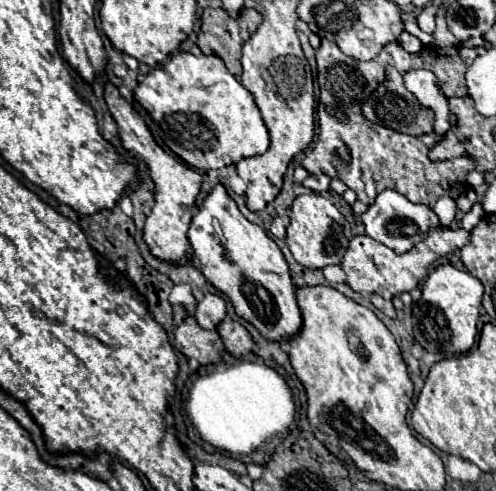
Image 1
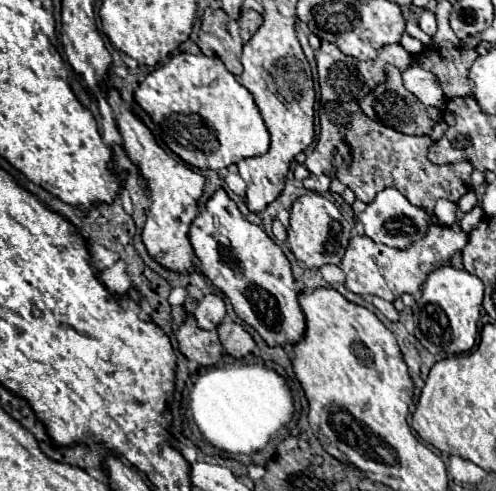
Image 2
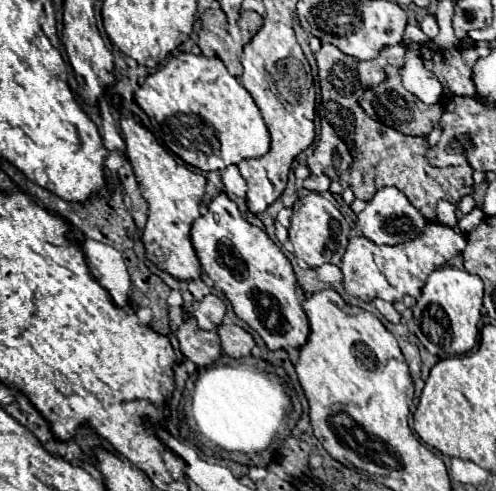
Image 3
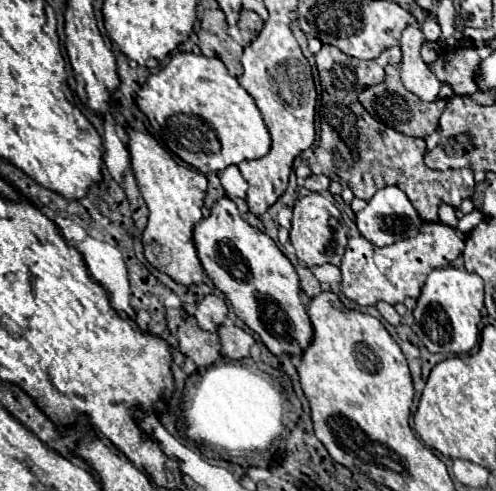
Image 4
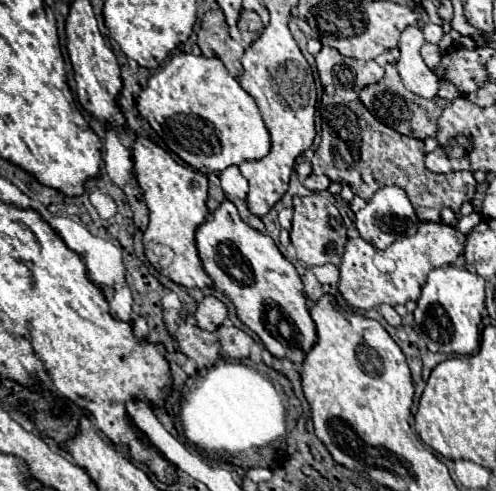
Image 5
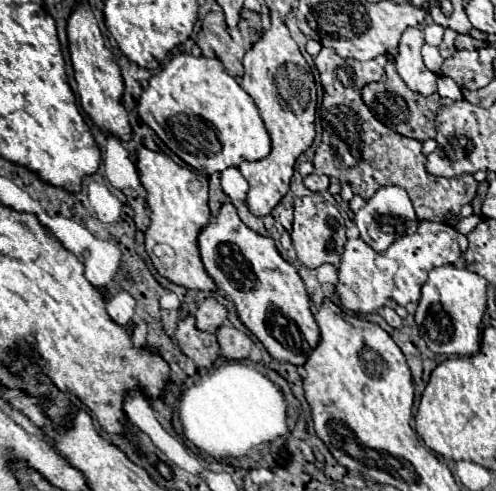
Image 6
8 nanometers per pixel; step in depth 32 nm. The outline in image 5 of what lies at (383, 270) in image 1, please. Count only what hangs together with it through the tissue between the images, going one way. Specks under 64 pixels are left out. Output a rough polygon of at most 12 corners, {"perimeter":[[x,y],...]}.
{"perimeter":[[422,222],[376,250],[346,242],[338,290],[350,308],[420,298],[432,268],[462,254],[456,228]]}

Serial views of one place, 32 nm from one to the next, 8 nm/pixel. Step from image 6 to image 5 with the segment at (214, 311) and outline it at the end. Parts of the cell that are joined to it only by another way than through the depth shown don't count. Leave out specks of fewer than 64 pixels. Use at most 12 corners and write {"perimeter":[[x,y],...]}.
{"perimeter":[[206,296],[196,310],[198,328],[216,332],[226,306]]}

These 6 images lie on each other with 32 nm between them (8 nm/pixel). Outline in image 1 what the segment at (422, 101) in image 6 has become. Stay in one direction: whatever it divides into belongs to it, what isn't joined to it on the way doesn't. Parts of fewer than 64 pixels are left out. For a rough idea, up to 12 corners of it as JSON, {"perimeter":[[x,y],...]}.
{"perimeter":[[394,66],[362,104],[368,120],[430,134],[434,112],[404,88]]}

